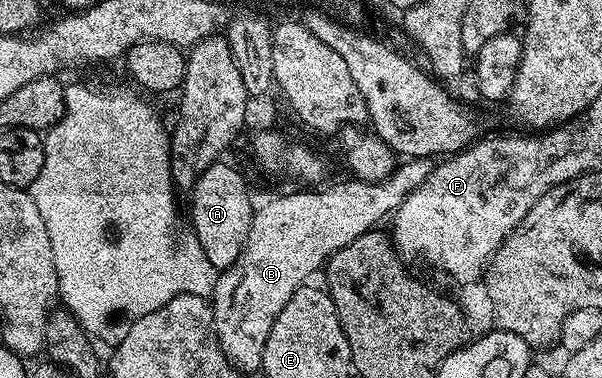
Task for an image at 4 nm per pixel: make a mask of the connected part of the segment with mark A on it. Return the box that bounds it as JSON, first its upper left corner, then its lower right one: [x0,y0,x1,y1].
[189,161,253,271]

